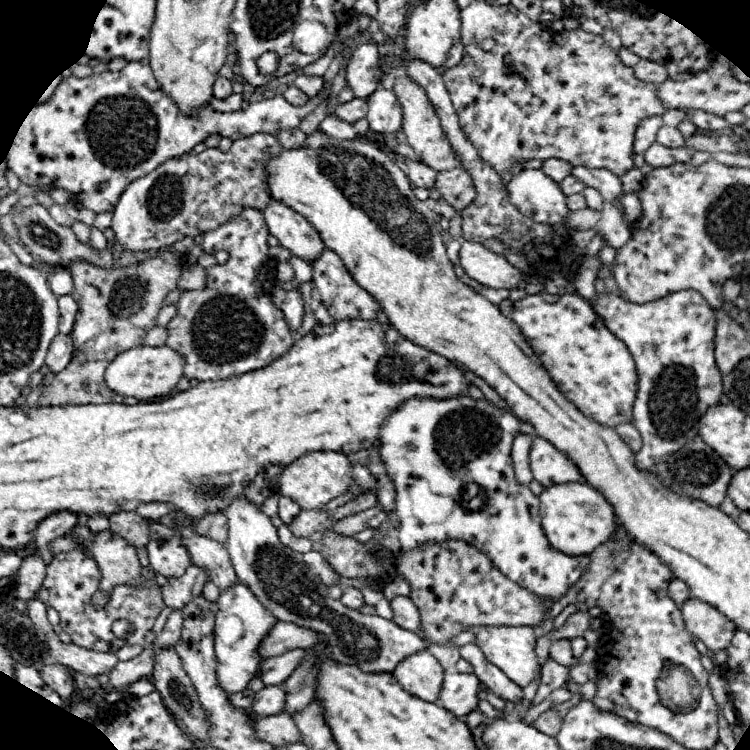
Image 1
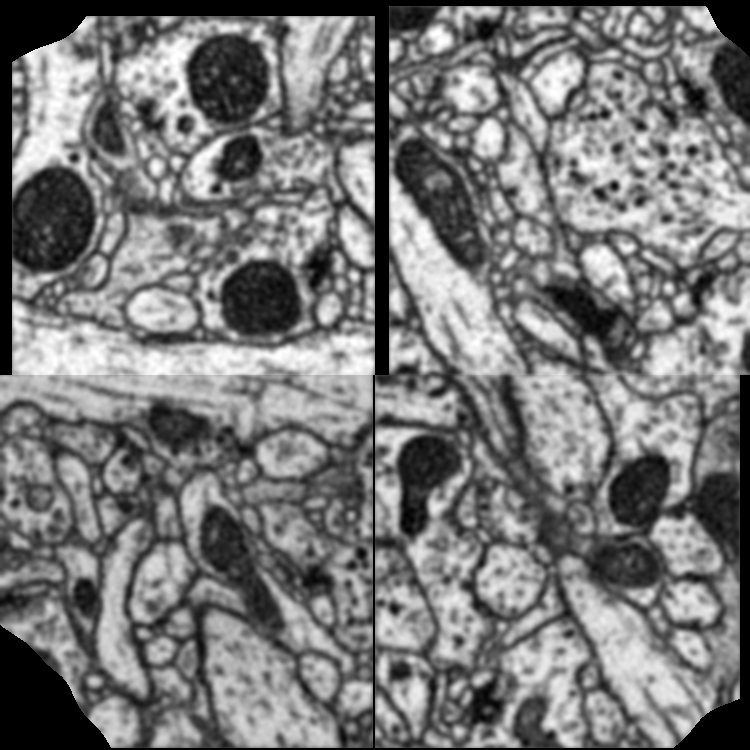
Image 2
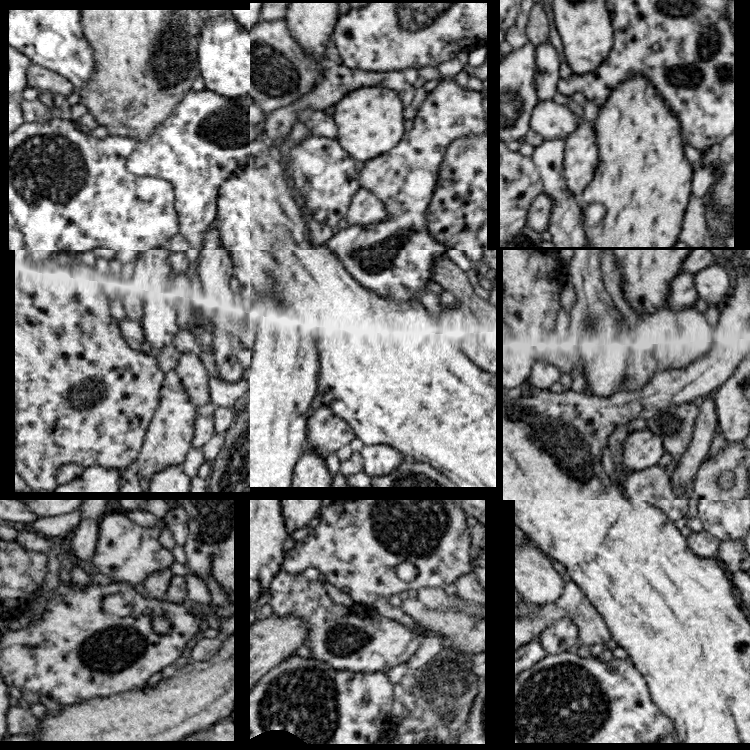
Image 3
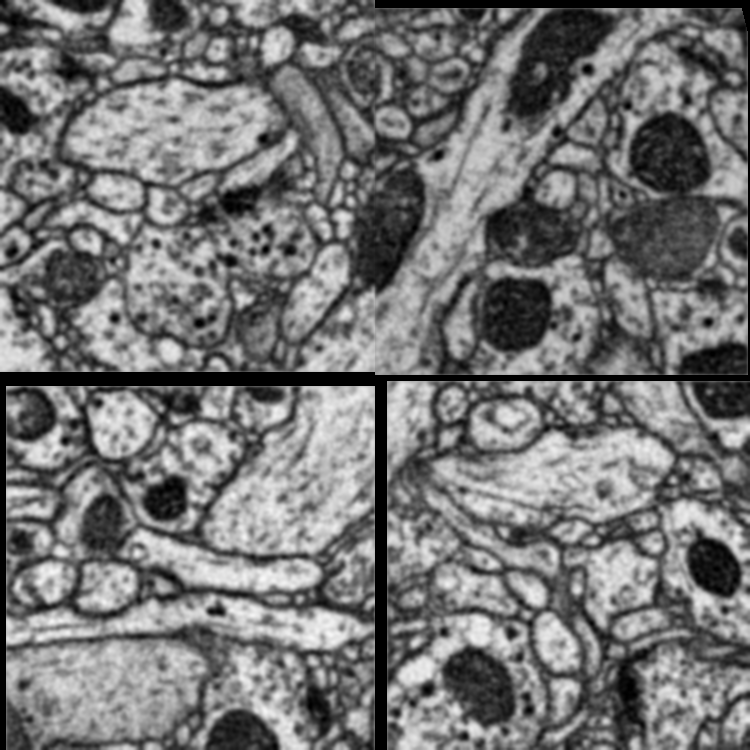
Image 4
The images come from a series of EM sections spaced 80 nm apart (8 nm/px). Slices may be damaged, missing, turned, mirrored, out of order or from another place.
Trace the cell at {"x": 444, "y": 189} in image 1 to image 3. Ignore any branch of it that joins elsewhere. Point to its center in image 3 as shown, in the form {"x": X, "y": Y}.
{"x": 194, "y": 374}

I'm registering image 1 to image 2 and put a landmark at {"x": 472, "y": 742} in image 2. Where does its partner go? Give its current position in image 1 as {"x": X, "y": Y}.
{"x": 596, "y": 689}

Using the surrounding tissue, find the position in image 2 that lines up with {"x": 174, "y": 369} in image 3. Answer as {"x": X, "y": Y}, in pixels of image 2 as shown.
{"x": 564, "y": 241}

